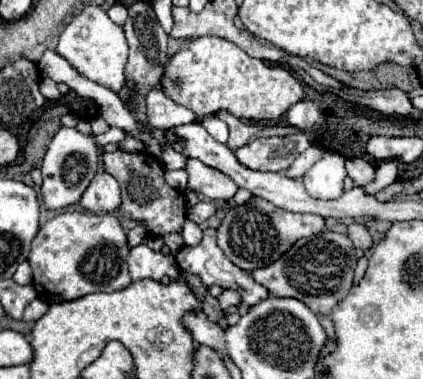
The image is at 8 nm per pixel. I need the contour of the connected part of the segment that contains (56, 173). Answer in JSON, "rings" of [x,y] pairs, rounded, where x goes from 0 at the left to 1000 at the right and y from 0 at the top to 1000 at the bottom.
{"rings":[[[149,332],[130,364],[116,380],[116,396],[106,406],[106,422],[97,433],[97,459],[102,459],[102,485],[97,485],[97,533],[111,554],[139,554],[139,549],[158,549],[177,533],[191,528],[201,496],[210,491],[210,480],[220,475],[225,454],[229,454],[229,385],[248,385],[258,375],[281,380],[291,364],[300,359],[296,343],[286,338],[258,338],[253,354],[239,359],[201,359],[177,338],[158,338]]]}

